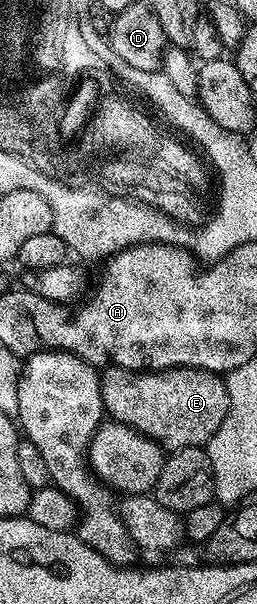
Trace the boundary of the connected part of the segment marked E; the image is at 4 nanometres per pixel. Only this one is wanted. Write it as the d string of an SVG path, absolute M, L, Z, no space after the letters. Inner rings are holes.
M108 366L100 372L101 405L110 420L132 427L162 449L205 447L229 412L224 378L198 367L132 371Z

